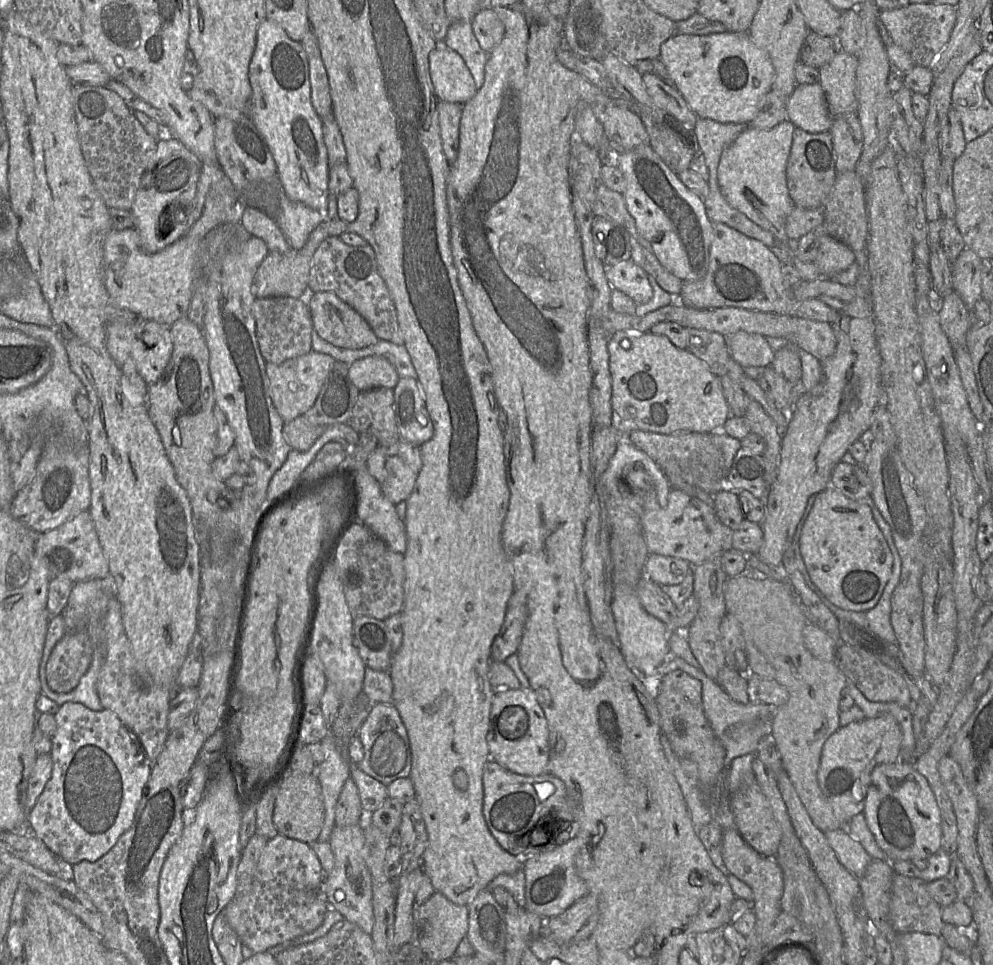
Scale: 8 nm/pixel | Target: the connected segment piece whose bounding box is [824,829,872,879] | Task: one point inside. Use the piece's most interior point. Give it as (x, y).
(850, 853)

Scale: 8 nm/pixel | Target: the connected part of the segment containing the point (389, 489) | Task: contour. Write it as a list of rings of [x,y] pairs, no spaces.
[[[389,453],[386,461],[387,478],[380,484],[383,494],[394,504],[406,501],[412,493],[418,474],[398,455]]]

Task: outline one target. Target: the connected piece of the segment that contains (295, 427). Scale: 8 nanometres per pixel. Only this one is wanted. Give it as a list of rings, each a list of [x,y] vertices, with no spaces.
[[[299,416],[285,421],[283,425],[283,436],[292,450],[305,452],[312,447],[327,426],[313,424],[303,416]]]

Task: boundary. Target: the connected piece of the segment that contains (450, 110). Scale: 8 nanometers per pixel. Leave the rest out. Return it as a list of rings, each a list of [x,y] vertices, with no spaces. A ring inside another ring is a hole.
[[[439,100],[437,105],[443,151],[450,164],[458,155],[462,109],[461,104],[443,100]]]

